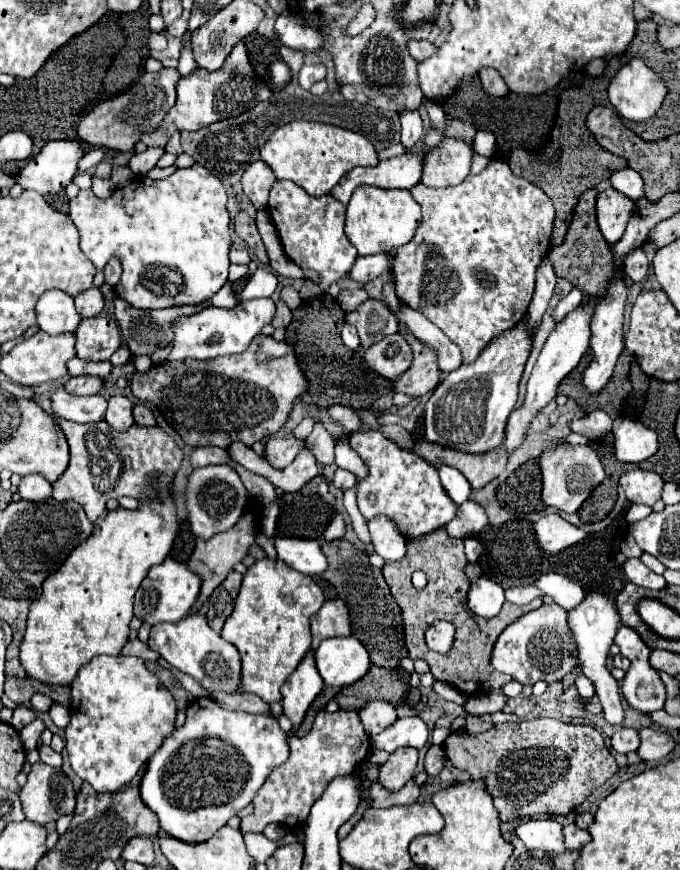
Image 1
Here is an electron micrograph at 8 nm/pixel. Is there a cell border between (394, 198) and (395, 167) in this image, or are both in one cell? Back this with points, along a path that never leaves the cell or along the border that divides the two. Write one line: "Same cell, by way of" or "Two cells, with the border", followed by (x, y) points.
Two cells, with the border (346, 206), (349, 204), (353, 193), (359, 187), (365, 185), (386, 190), (410, 190)

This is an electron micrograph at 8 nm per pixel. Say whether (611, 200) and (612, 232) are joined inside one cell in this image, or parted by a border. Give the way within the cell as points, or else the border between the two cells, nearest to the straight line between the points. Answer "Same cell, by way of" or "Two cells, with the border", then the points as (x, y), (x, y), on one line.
Same cell, by way of (610, 231)

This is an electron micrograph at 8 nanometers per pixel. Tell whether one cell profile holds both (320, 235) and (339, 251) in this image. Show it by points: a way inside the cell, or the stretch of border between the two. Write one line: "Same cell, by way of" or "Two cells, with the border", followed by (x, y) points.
Same cell, by way of (332, 242)

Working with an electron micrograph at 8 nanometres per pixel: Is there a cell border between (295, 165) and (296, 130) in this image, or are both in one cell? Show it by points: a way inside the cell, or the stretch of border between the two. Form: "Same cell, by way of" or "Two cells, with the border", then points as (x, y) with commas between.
Same cell, by way of (292, 157)

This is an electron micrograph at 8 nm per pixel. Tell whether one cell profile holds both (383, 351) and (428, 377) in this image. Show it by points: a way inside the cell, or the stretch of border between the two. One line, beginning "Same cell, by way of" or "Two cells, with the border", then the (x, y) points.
Two cells, with the border (398, 332), (402, 333), (405, 336), (405, 339), (409, 340), (409, 343), (411, 344), (414, 353), (414, 359), (412, 360), (411, 366), (398, 379)

